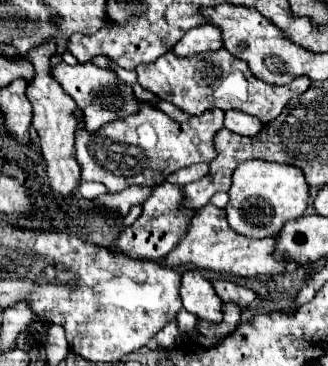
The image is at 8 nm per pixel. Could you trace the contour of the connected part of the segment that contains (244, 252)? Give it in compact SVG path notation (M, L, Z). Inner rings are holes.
M213 204L203 206L201 210L197 210L193 214L193 218L189 218L189 230L185 230L185 238L181 238L181 242L177 242L177 246L163 258L165 266L185 266L185 264L195 264L195 268L201 270L209 270L209 272L223 272L223 274L233 274L233 276L257 276L257 274L277 274L285 270L283 262L273 260L271 252L273 252L275 240L273 238L263 238L263 240L251 240L251 238L243 238L241 234L233 232L225 220L225 210L215 208Z

